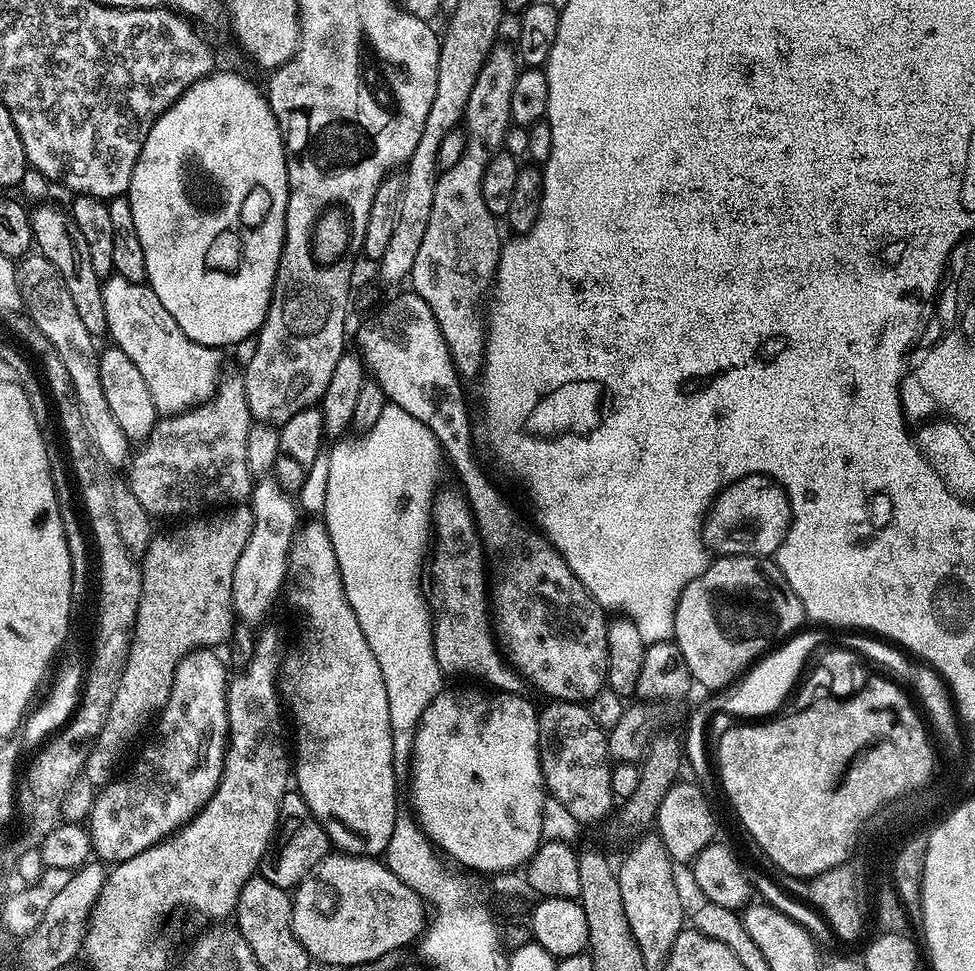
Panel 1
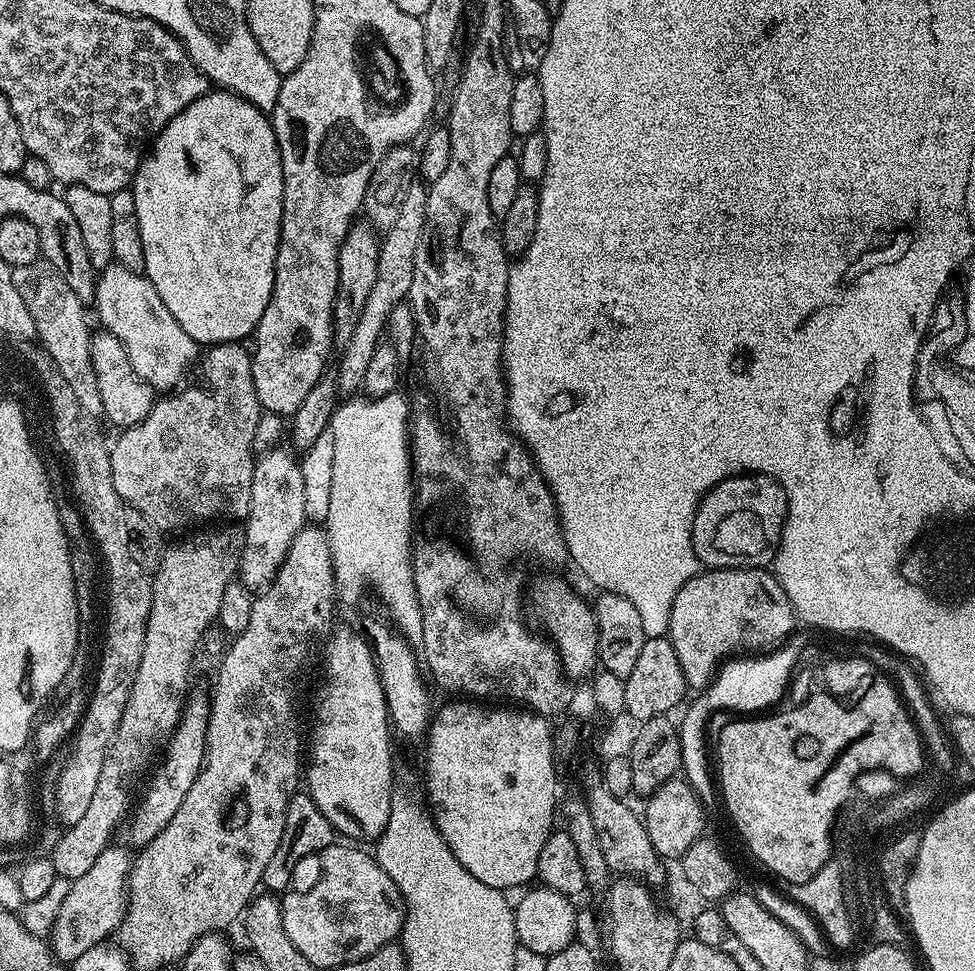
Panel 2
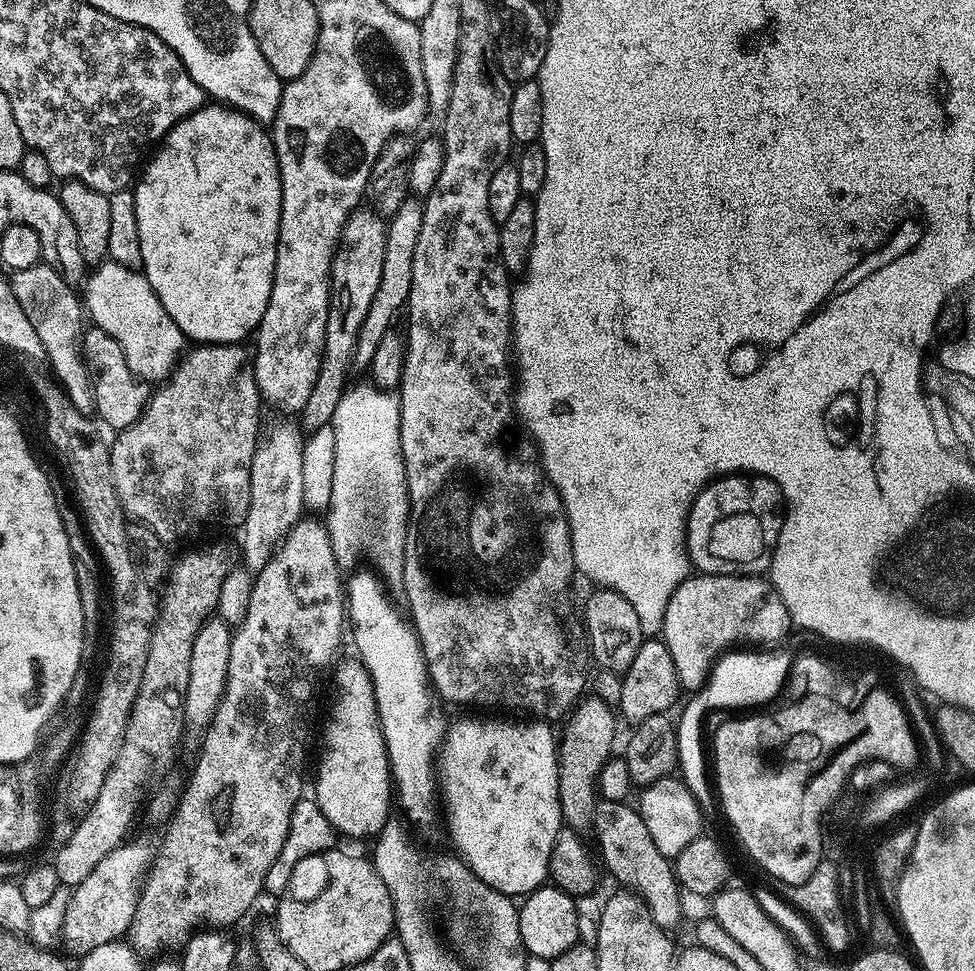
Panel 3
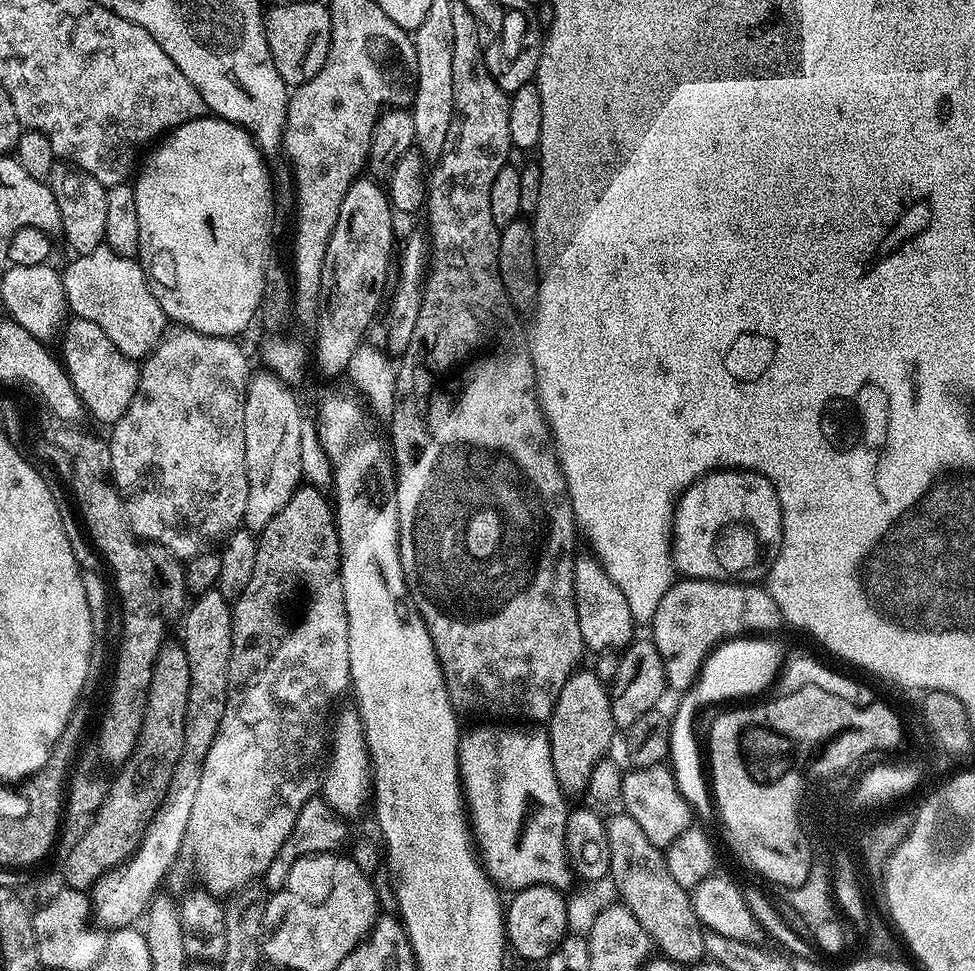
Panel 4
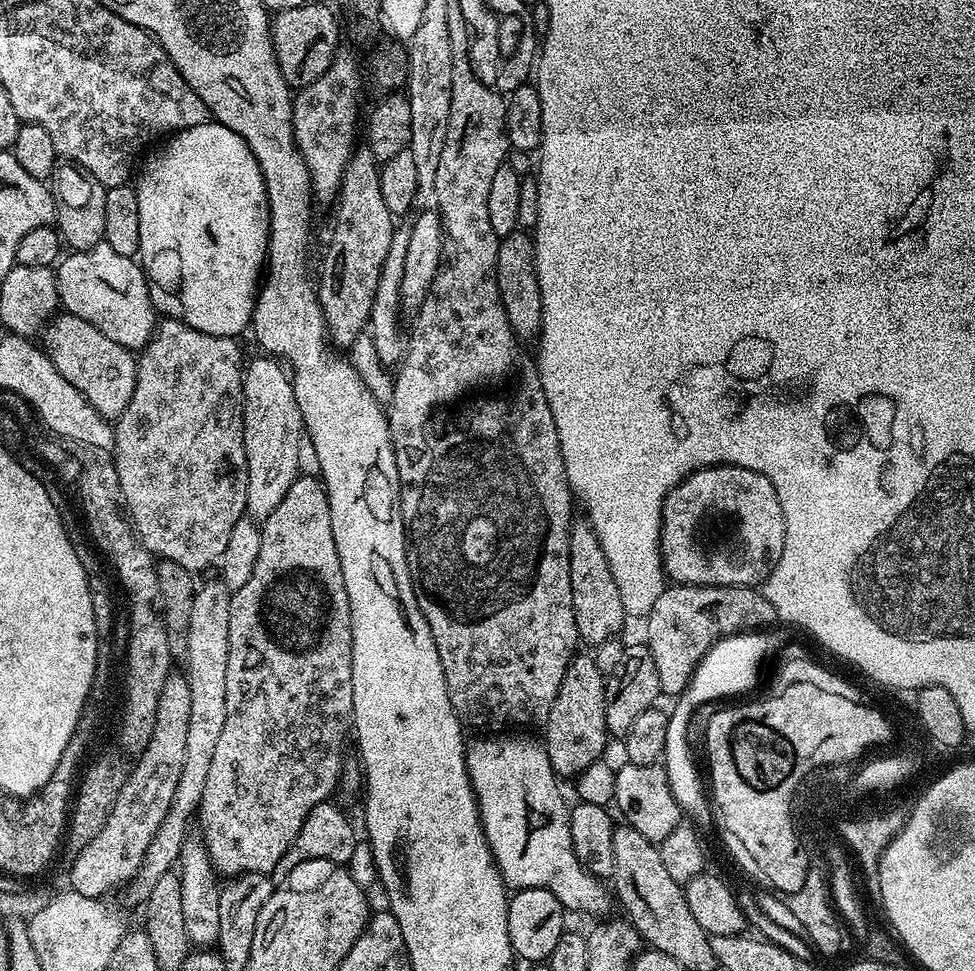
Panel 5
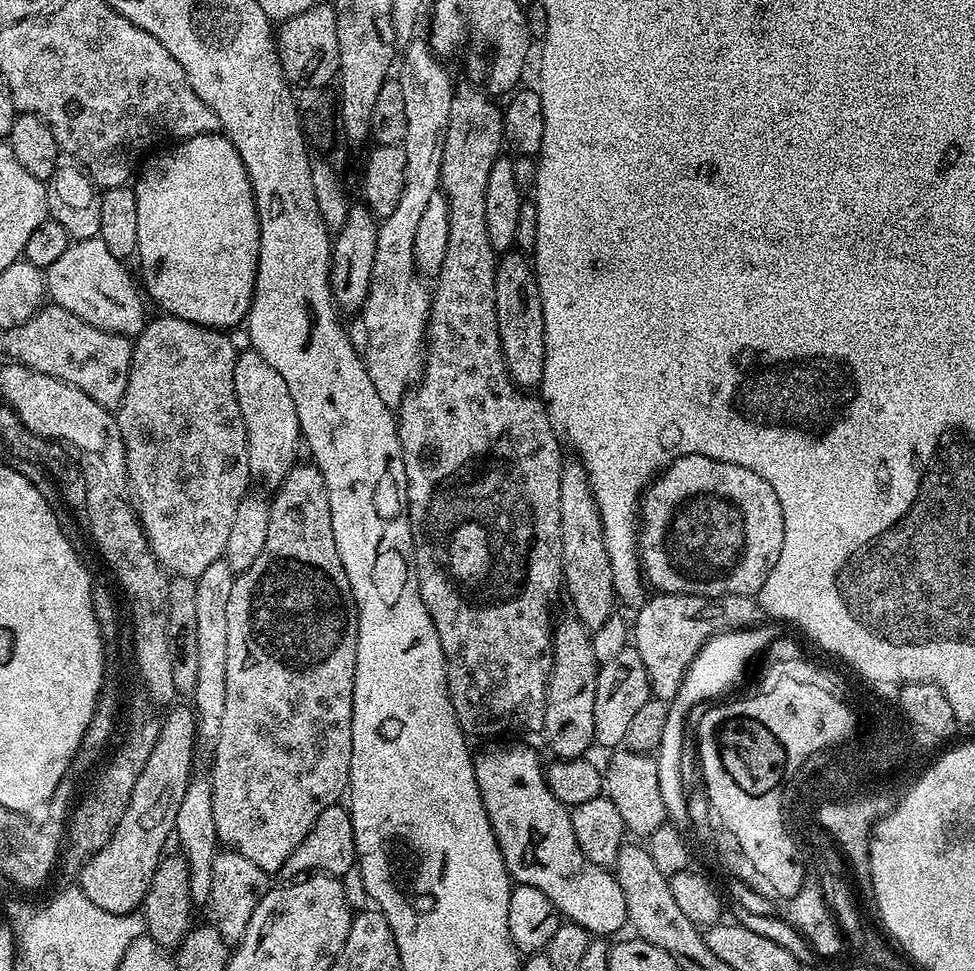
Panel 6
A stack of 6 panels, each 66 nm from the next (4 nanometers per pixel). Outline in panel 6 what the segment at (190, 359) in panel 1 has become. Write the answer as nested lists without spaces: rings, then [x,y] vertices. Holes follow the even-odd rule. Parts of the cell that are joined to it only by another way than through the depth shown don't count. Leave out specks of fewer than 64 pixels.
[[[99,238],[77,240],[69,243],[66,254],[62,254],[54,266],[47,268],[47,295],[51,303],[70,310],[70,314],[90,322],[90,326],[98,330],[135,338],[140,335],[146,323],[146,300],[137,281],[136,284],[132,281],[131,274],[124,267],[125,261],[114,258],[114,254],[106,250],[106,242]]]

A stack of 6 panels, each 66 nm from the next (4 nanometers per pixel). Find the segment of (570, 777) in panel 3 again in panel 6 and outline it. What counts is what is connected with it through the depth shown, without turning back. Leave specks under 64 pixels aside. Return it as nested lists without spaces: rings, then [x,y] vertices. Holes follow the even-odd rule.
[[[569,618],[555,625],[552,633],[552,673],[548,679],[546,694],[546,718],[544,719],[543,739],[548,739],[548,748],[557,760],[579,760],[588,747],[594,744],[594,690],[598,665],[594,658],[594,646],[589,629],[579,620]]]

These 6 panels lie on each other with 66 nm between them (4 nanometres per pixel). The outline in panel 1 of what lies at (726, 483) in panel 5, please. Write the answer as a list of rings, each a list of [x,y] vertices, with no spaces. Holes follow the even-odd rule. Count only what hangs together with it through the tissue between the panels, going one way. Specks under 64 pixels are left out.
[[[744,476],[721,488],[704,518],[704,546],[716,556],[775,557],[792,528],[792,507],[781,481],[771,476]]]

